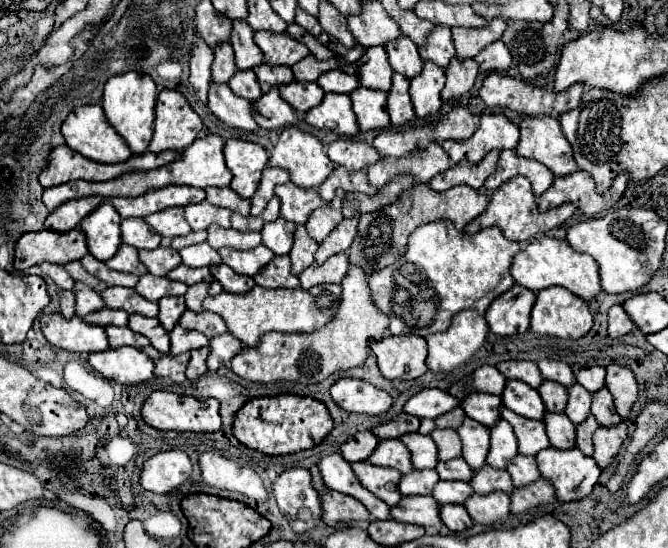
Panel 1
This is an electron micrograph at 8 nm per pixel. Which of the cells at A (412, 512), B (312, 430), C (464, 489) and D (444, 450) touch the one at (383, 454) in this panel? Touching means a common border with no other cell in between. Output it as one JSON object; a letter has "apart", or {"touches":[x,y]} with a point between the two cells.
{"A":"apart","B":"apart","C":"apart","D":"apart"}

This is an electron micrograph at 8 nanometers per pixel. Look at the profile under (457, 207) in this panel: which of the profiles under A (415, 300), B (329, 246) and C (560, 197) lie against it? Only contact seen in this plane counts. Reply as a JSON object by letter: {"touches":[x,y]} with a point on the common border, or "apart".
{"A":{"touches":[409,237]},"B":{"touches":[356,233]},"C":"apart"}

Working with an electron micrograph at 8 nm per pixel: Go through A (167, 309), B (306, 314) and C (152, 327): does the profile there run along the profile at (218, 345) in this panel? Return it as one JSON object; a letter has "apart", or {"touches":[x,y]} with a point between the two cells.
{"A":"apart","B":{"touches":[236,338]},"C":"apart"}

